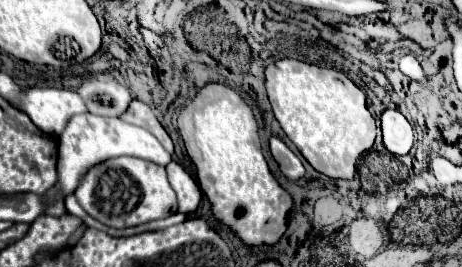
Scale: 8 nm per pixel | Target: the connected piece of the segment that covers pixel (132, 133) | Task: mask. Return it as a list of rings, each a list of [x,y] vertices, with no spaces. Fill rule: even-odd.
[[[82,113],[70,119],[62,135],[58,137],[60,149],[58,149],[58,183],[54,187],[60,187],[60,193],[64,197],[72,191],[76,191],[80,177],[94,167],[96,163],[102,163],[110,157],[120,157],[120,155],[130,155],[130,157],[140,157],[146,161],[152,161],[156,165],[168,165],[172,161],[172,155],[164,151],[162,143],[146,129],[130,125],[122,119],[116,117],[100,117],[92,113]]]

